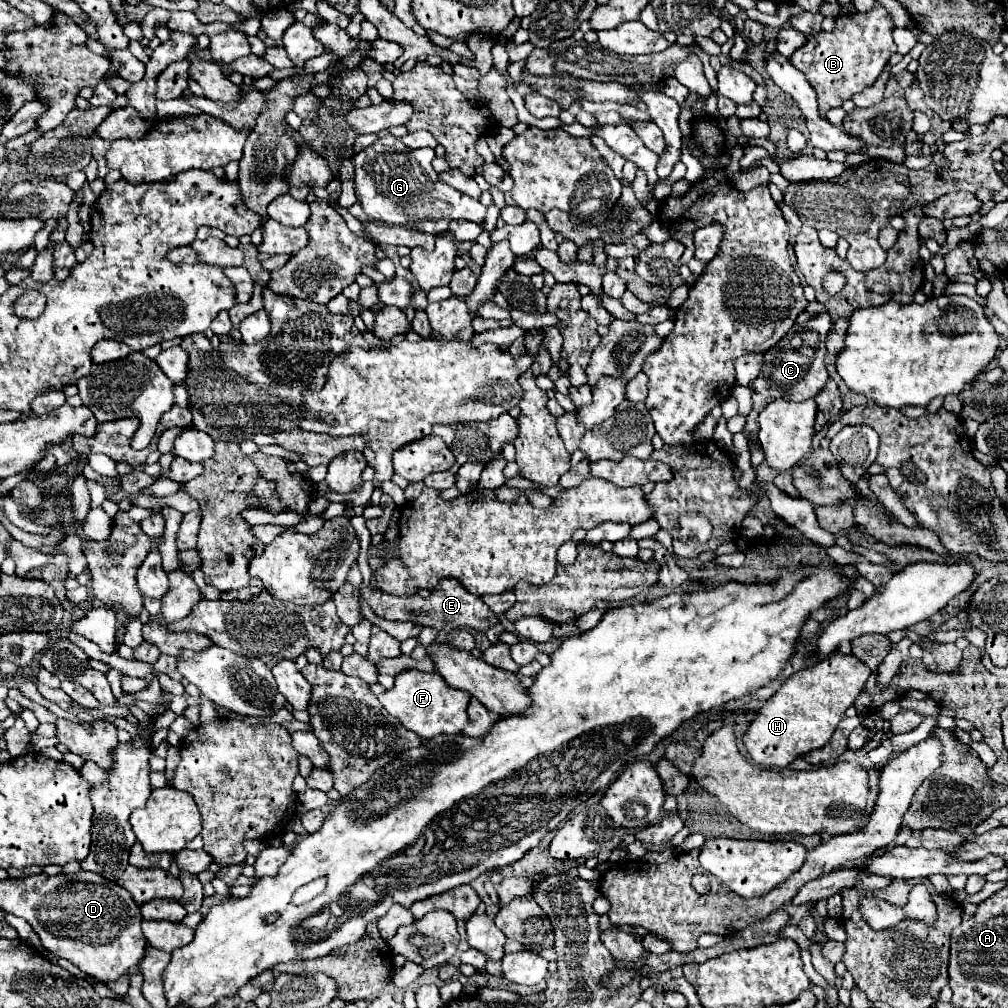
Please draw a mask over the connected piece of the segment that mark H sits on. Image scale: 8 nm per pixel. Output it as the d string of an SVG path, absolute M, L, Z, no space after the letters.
M833 653L825 661L791 675L781 689L763 703L743 737L753 761L763 767L787 767L793 759L823 747L831 739L847 707L859 697L869 675L871 669L863 661L855 655L841 653Z

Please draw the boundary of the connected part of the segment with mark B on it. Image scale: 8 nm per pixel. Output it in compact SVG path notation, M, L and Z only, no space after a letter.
M881 3L867 13L851 13L835 19L833 31L809 37L809 41L793 53L793 65L803 71L817 93L817 103L821 109L841 107L843 101L851 99L855 93L861 93L865 87L873 85L889 57L897 51L891 31L895 29L893 19Z

